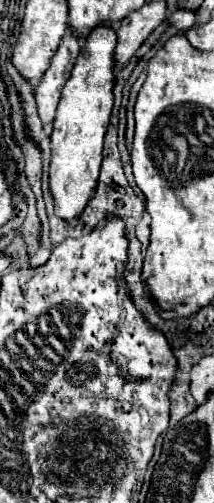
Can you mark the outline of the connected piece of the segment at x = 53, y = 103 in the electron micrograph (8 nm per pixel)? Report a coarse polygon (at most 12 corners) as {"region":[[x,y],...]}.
{"region":[[63,36],[35,88],[43,126],[53,122],[81,38]]}

